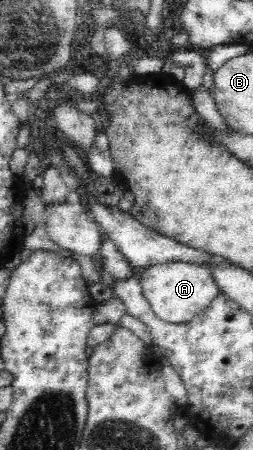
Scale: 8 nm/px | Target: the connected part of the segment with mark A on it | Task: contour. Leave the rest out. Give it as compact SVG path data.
M168 262L147 267L142 273L140 287L146 300L158 318L166 323L188 323L197 313L212 303L212 299L220 294L214 274L208 266L197 263Z

